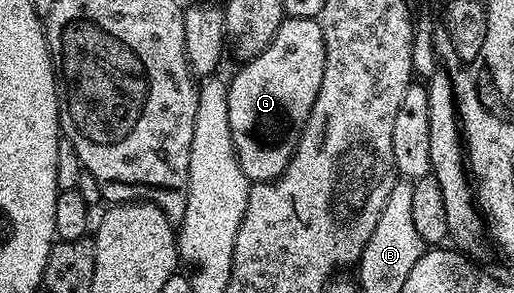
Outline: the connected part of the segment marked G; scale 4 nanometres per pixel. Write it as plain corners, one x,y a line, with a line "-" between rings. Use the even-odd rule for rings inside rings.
284,16
277,35
251,61
244,61
238,66
235,78
230,78
227,86
229,95
229,131
233,135
233,147
245,171
248,182
276,181
291,162
299,136
303,133
305,123
317,103
317,91
321,91
321,75
325,75
325,39
321,23
314,17
295,18

